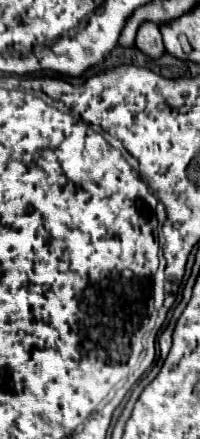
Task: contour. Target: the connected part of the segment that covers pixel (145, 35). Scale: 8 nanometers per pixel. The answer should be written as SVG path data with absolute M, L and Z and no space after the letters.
M144 23L140 27L140 35L136 35L136 47L148 55L150 59L158 59L164 55L164 45L162 45L162 35L158 27L152 27L152 23Z

